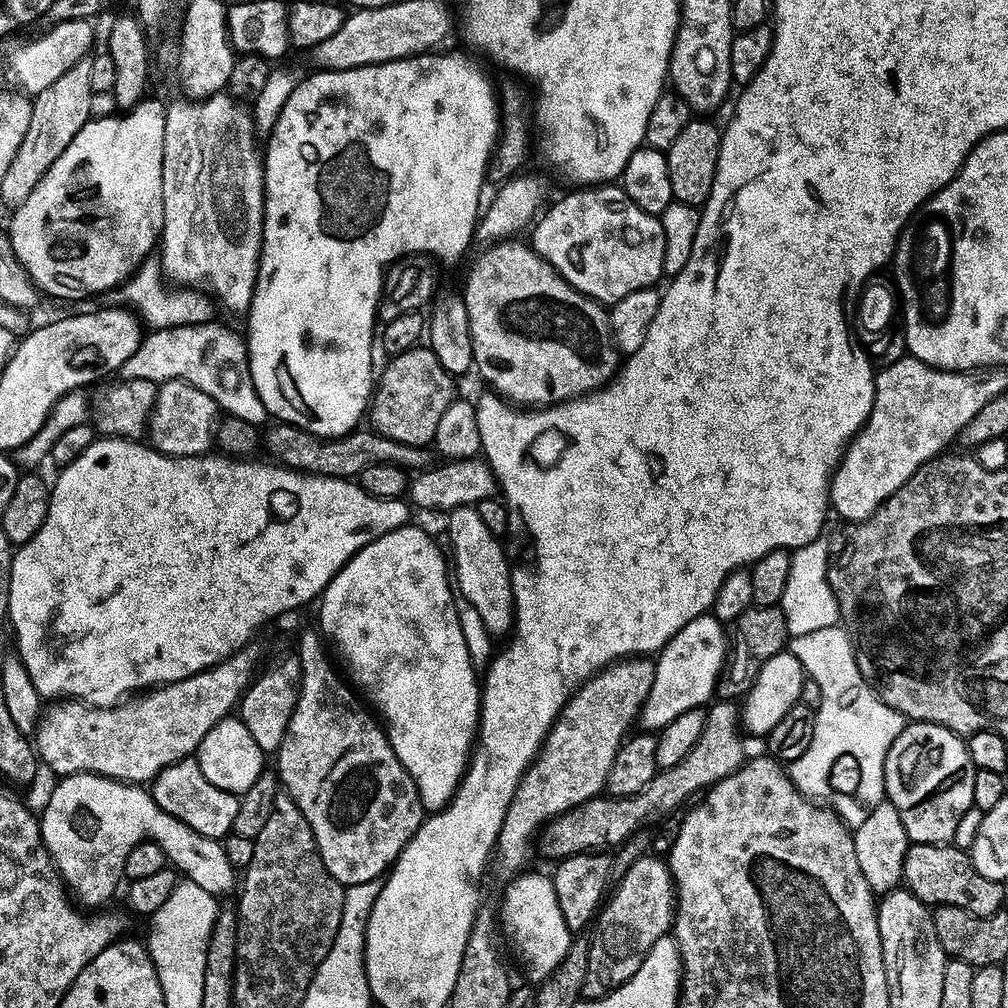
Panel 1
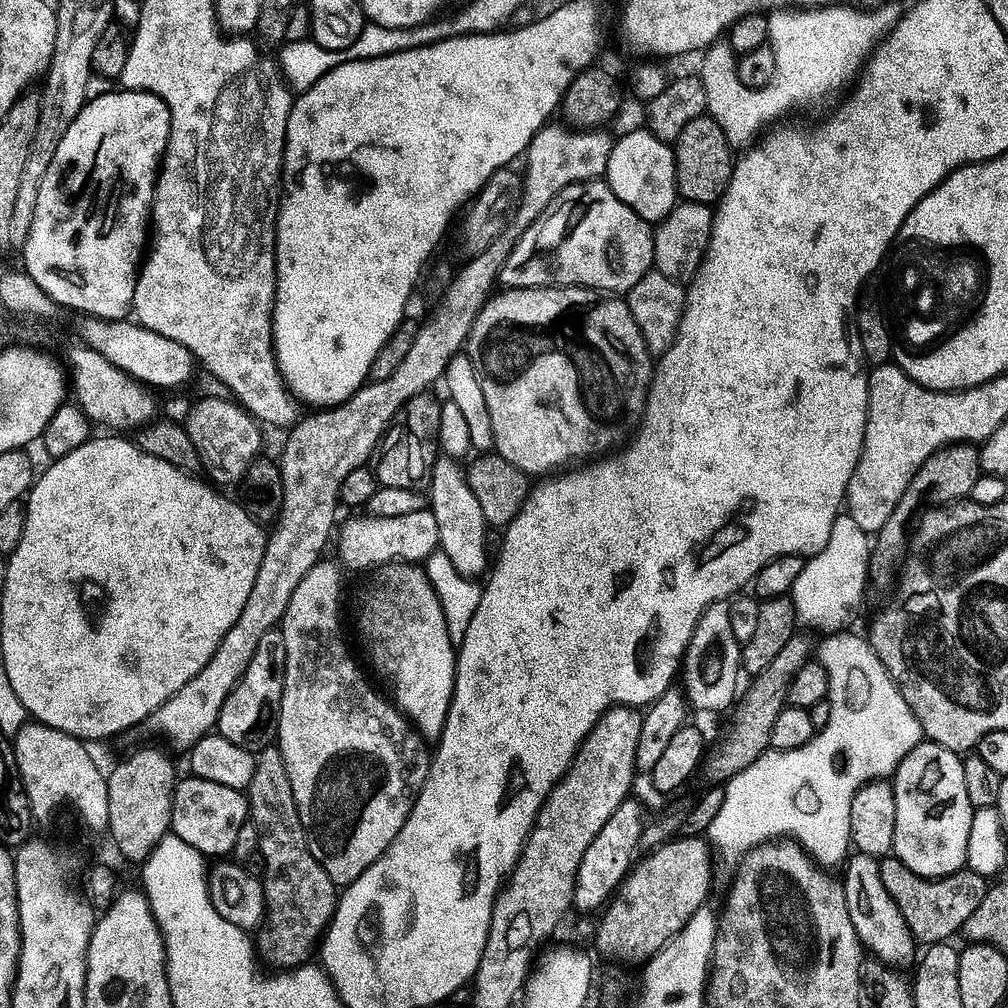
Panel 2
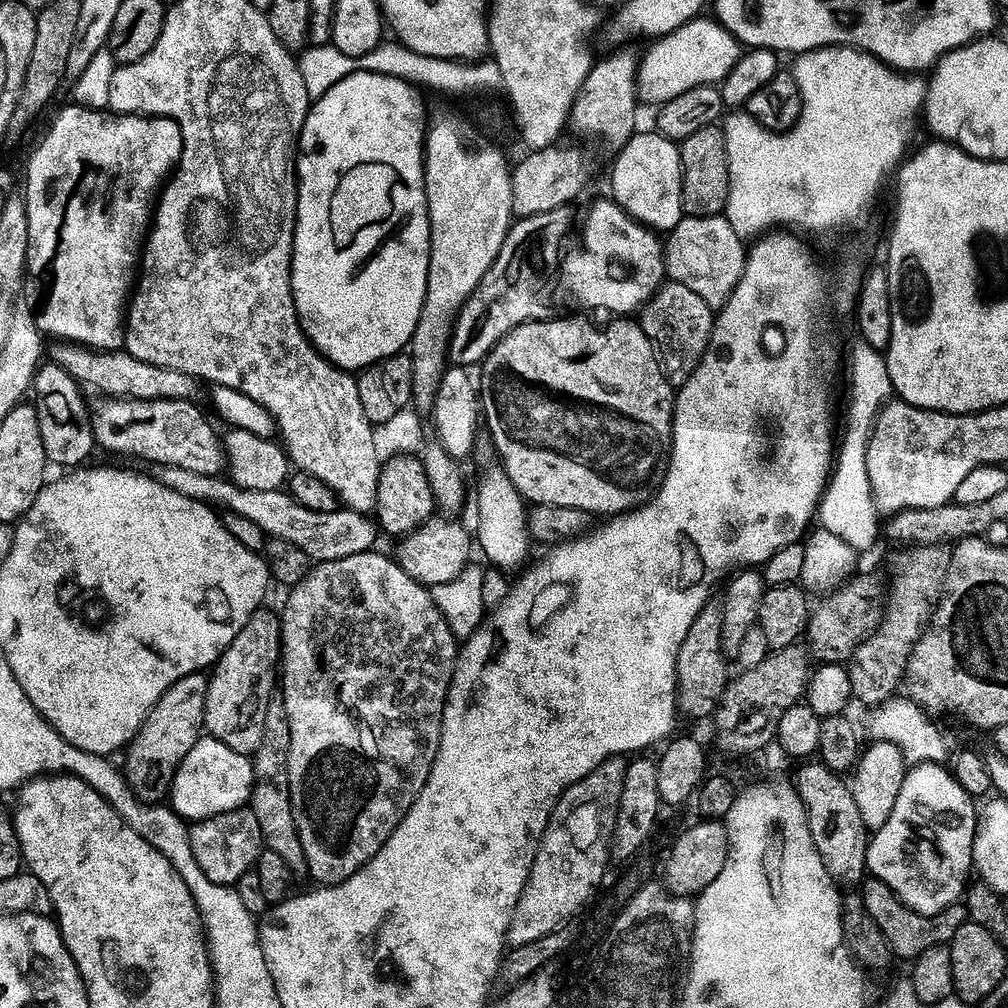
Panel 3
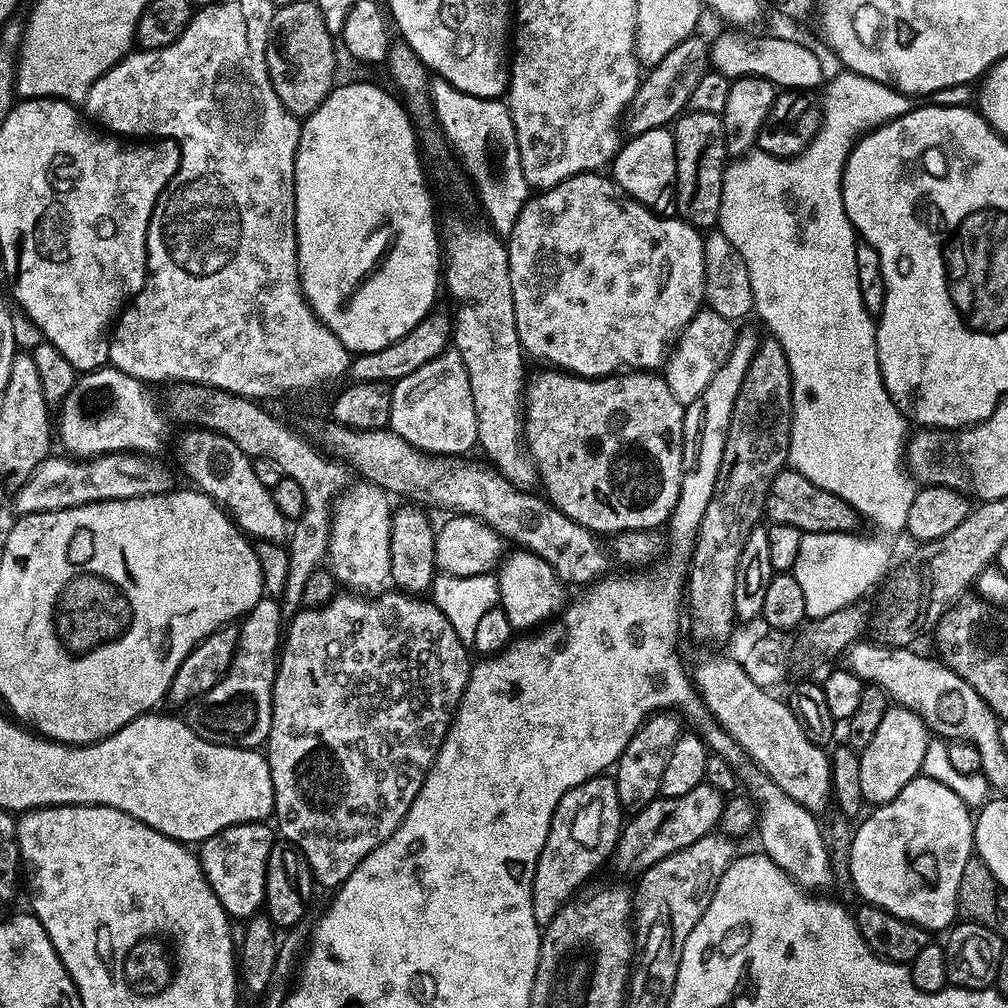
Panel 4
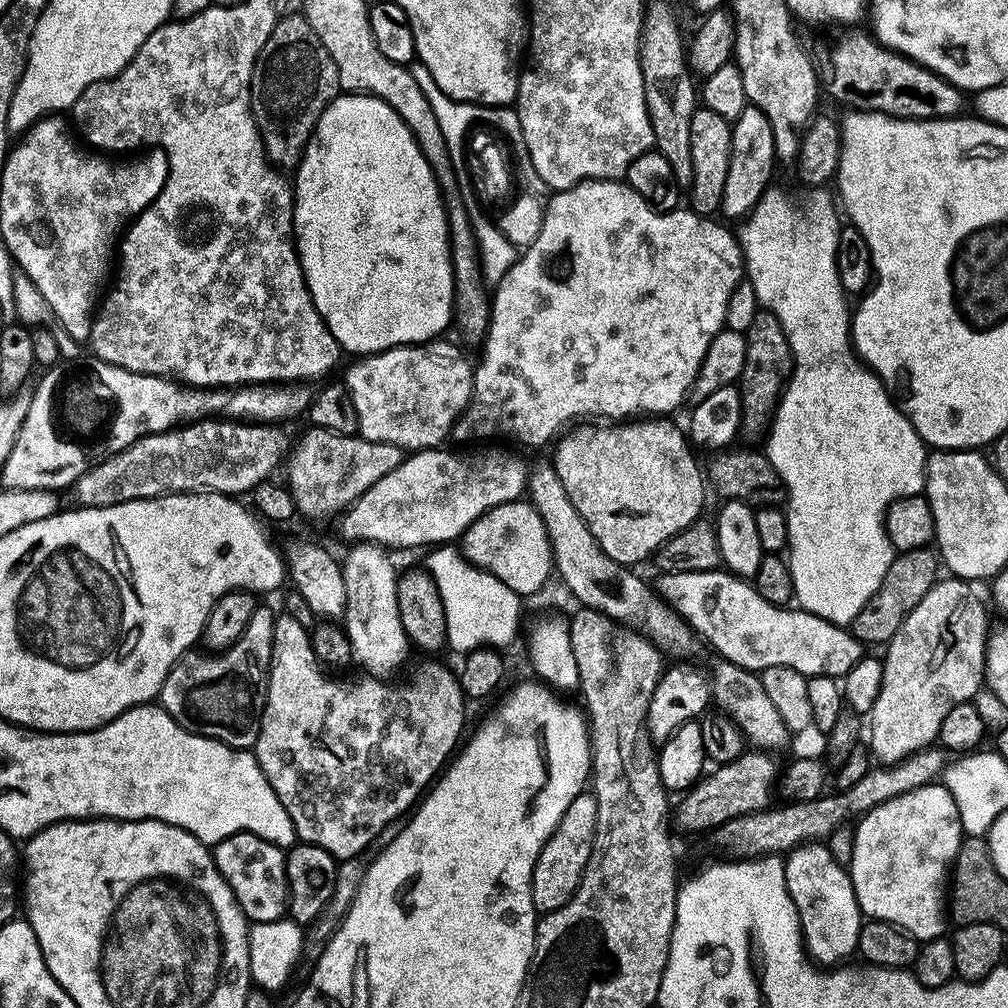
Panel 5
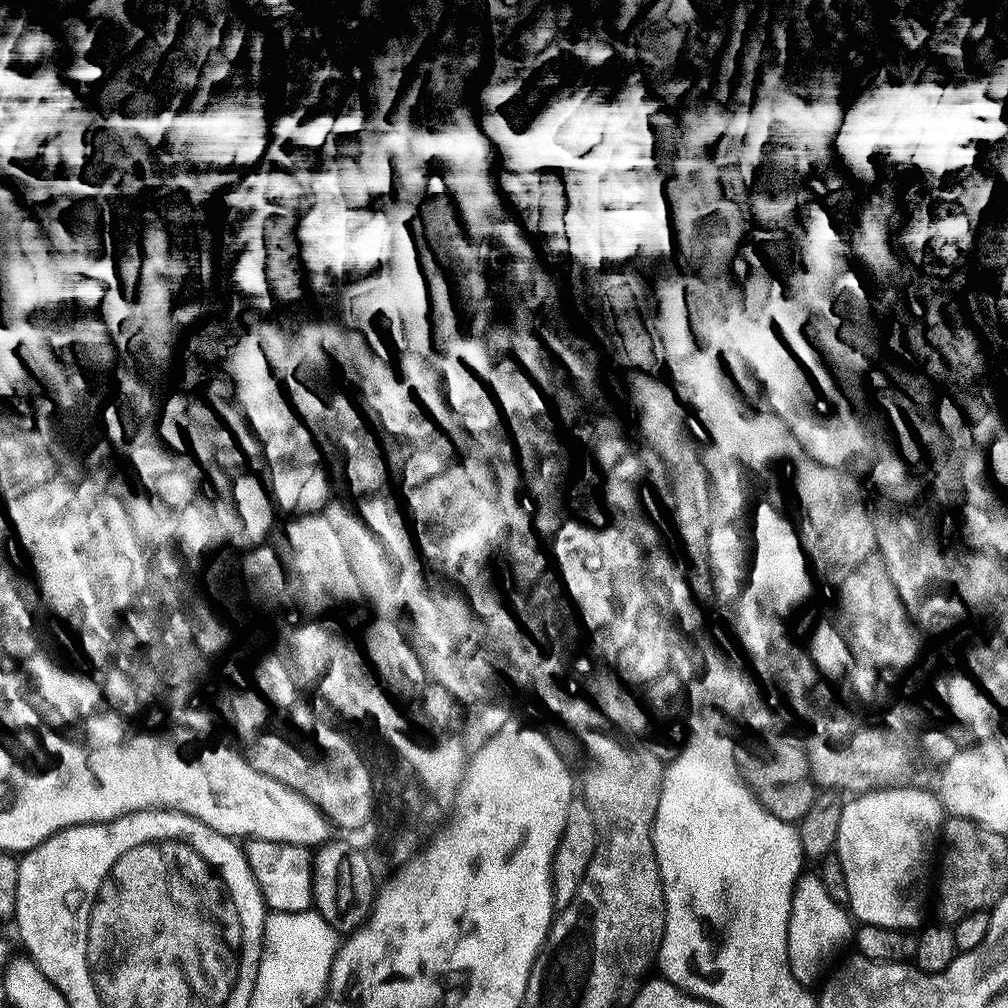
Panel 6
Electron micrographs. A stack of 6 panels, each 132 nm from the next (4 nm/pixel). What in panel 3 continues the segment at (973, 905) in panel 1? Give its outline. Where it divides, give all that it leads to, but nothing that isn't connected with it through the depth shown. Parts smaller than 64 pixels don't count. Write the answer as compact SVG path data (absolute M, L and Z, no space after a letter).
M875 878L865 879L862 885L862 899L864 909L870 914L870 918L878 922L878 930L886 934L888 945L892 947L893 957L897 961L915 962L926 950L951 945L958 930L962 930L964 924L969 923L968 909L963 903L953 904L951 908L937 916L923 916L906 907L892 893L890 886L886 886L886 882Z

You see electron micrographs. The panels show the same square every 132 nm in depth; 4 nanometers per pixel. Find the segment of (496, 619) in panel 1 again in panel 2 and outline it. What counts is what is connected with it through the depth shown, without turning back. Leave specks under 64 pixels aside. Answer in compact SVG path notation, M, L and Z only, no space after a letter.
M437 459L430 472L431 484L430 510L438 522L440 531L439 551L444 552L446 558L450 558L450 562L454 562L454 568L463 576L483 577L490 568L490 553L486 544L490 527L483 517L481 503L468 485L465 469L461 466L459 468L452 460Z

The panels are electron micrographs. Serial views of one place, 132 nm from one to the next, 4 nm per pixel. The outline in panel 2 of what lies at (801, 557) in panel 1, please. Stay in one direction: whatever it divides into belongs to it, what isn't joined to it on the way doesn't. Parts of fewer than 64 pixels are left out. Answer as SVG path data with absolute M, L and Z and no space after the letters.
M841 514L835 520L832 539L826 550L805 563L801 577L790 593L797 621L801 625L830 628L826 630L840 630L854 621L862 608L866 584L868 586L870 582L871 553L869 533L862 530L851 514Z

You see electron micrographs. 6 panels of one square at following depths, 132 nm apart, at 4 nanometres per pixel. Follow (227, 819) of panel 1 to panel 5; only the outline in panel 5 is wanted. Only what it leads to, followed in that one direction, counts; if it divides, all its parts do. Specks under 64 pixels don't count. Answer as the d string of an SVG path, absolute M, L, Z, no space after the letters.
M239 832L223 840L221 844L215 845L214 855L222 878L226 878L230 890L234 890L238 906L242 906L245 916L252 924L269 924L288 916L288 858L285 849L270 843L269 840L264 840L261 836Z

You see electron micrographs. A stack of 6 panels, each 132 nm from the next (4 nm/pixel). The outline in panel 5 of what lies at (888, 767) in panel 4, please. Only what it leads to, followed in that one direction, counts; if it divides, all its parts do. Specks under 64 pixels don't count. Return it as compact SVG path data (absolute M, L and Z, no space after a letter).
M955 578L941 579L922 598L918 610L906 618L902 630L887 645L888 657L883 657L884 685L874 704L868 724L868 738L872 740L870 747L873 757L885 767L900 764L908 756L923 752L933 747L940 737L942 722L950 711L958 705L975 701L976 696L986 684L985 668L987 666L987 648L990 635L988 628L988 612L982 601L976 597L971 583Z

